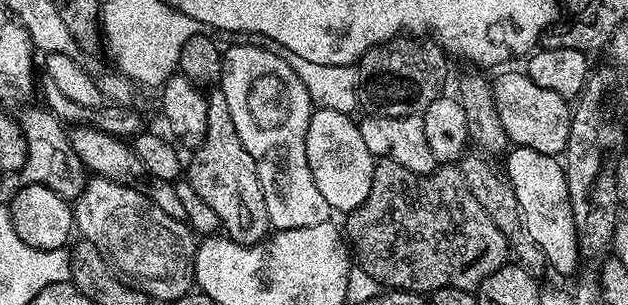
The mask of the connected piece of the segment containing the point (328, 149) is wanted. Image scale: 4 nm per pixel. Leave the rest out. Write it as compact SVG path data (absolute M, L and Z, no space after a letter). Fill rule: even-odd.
M316 108L312 111L310 128L306 132L306 160L310 164L314 184L333 211L351 212L364 203L366 196L370 196L372 173L377 163L370 148L366 148L366 140L362 140L359 125L352 120L342 112Z

